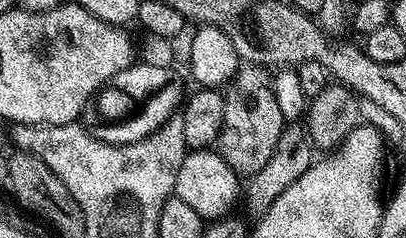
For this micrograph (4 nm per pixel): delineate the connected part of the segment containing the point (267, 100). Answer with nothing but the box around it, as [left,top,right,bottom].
[217,66,285,178]

